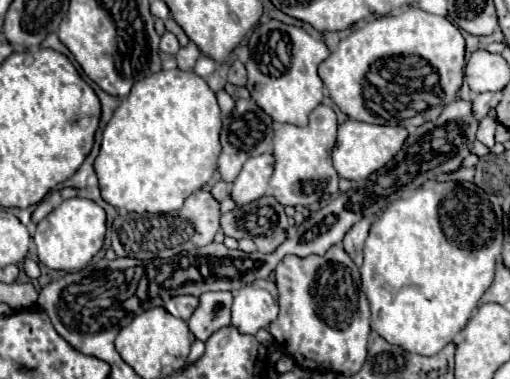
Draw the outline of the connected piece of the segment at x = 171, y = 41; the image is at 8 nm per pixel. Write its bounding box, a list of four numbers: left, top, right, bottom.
[160,31,180,55]

